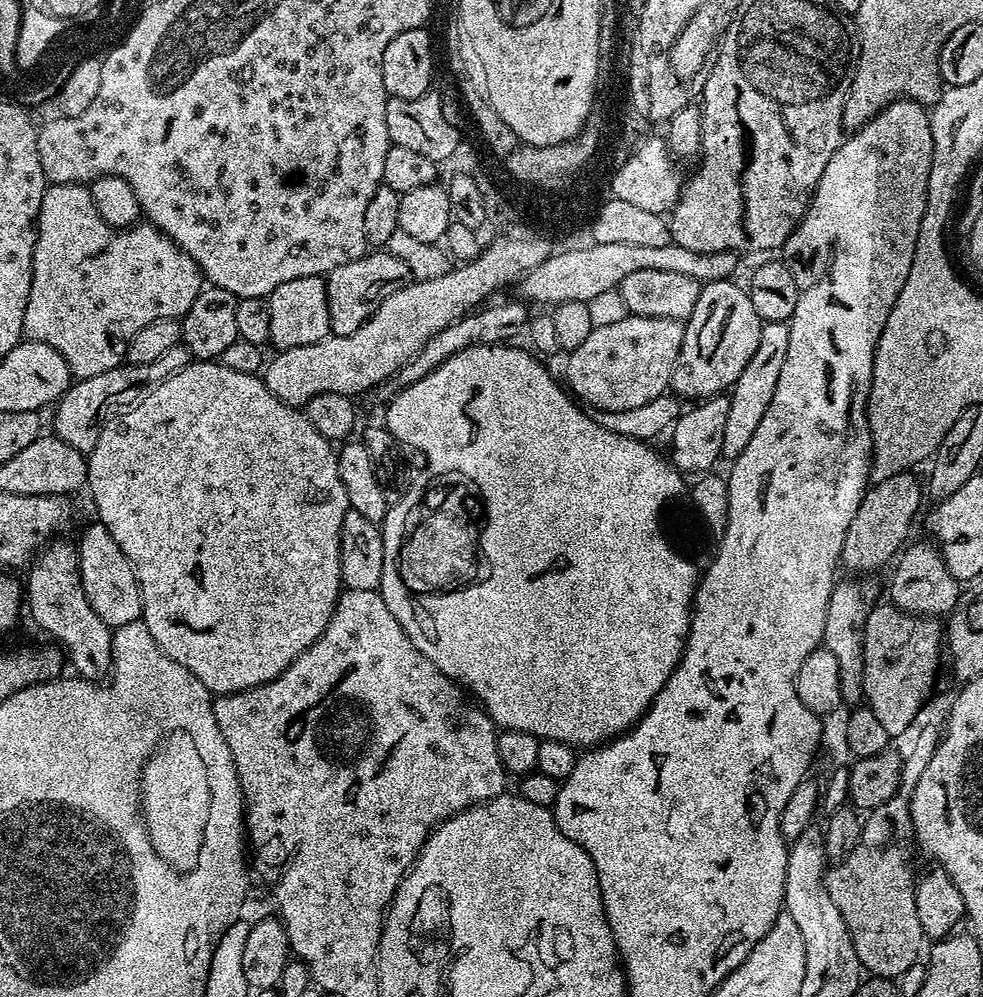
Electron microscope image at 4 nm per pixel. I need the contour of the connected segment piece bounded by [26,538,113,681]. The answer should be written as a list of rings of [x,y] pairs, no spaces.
[[[62,538],[51,541],[33,559],[27,569],[28,584],[26,580],[26,612],[32,615],[32,620],[44,632],[49,632],[51,639],[62,649],[67,663],[76,667],[77,677],[99,681],[107,677],[112,670],[112,634],[113,629],[109,628],[98,614],[94,614],[94,606],[86,602],[86,590],[82,590],[82,578],[80,577],[80,554],[75,543],[67,544]]]

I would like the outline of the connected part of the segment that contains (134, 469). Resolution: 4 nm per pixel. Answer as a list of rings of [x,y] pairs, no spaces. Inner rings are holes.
[[[190,362],[185,368],[178,370],[170,378],[166,378],[166,382],[162,382],[153,392],[146,394],[137,404],[121,412],[120,415],[112,417],[98,434],[94,450],[87,453],[88,483],[86,492],[92,495],[92,504],[96,507],[97,514],[100,515],[97,516],[99,523],[104,524],[106,530],[110,530],[110,538],[114,538],[114,542],[118,542],[118,546],[122,546],[122,554],[126,554],[126,558],[132,563],[132,569],[136,572],[140,583],[140,597],[144,603],[142,623],[150,630],[156,645],[170,658],[174,658],[174,662],[186,666],[186,670],[190,670],[190,674],[194,674],[194,678],[198,678],[198,682],[202,682],[202,686],[206,686],[209,692],[213,694],[241,692],[250,690],[254,686],[262,686],[266,682],[278,678],[291,666],[294,658],[298,658],[298,654],[305,652],[326,630],[342,591],[340,535],[342,534],[342,522],[350,511],[346,498],[346,486],[342,486],[342,478],[336,469],[336,454],[337,449],[334,447],[333,441],[318,434],[318,430],[314,430],[314,426],[310,426],[310,422],[299,407],[282,402],[274,394],[270,394],[270,390],[264,385],[264,381],[259,375],[238,374],[238,370],[230,370],[225,364],[219,362]]]

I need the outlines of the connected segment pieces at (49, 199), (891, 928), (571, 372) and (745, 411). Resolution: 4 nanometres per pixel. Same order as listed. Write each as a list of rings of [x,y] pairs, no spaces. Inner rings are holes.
[[[49,183],[42,194],[42,206],[38,210],[36,219],[36,241],[34,242],[34,254],[32,255],[32,281],[30,282],[30,294],[26,302],[26,318],[24,319],[24,336],[29,340],[46,342],[46,346],[54,346],[62,358],[66,358],[66,366],[70,366],[73,377],[76,380],[94,378],[94,374],[106,374],[106,370],[114,370],[119,364],[125,363],[128,355],[128,343],[142,326],[150,326],[158,318],[170,318],[175,320],[183,318],[194,306],[194,298],[198,298],[202,287],[200,267],[164,232],[158,231],[154,225],[147,222],[137,222],[130,228],[117,228],[113,230],[104,221],[102,214],[98,214],[98,206],[92,201],[92,189],[88,184],[54,184]]]
[[[897,794],[891,796],[882,806],[871,809],[863,817],[862,827],[860,830],[860,842],[856,845],[856,849],[852,851],[849,856],[843,857],[839,862],[827,869],[824,881],[828,887],[828,893],[830,898],[834,898],[834,906],[838,906],[838,910],[842,910],[842,918],[846,922],[846,926],[852,931],[852,940],[856,944],[856,953],[860,959],[861,965],[865,969],[868,968],[873,977],[887,977],[887,978],[899,978],[904,971],[909,970],[910,966],[919,961],[922,956],[922,948],[920,952],[920,943],[925,943],[926,937],[922,926],[918,922],[918,906],[916,905],[916,886],[914,883],[914,875],[912,876],[912,848],[914,852],[914,845],[916,844],[916,831],[912,825],[912,815],[908,809],[909,797],[904,794]]]
[[[631,314],[622,318],[622,322],[593,328],[582,346],[567,353],[567,387],[571,395],[589,409],[602,412],[634,410],[634,406],[642,406],[669,391],[683,337],[681,321]]]
[[[785,322],[761,323],[758,334],[758,350],[746,362],[746,370],[738,378],[738,382],[730,389],[730,415],[726,417],[726,434],[722,434],[722,453],[725,457],[735,458],[746,450],[746,442],[758,430],[758,422],[762,422],[762,414],[766,414],[766,406],[770,406],[770,398],[774,398],[774,390],[778,386],[778,374],[782,374],[782,362],[786,362],[786,346],[790,346],[790,330]]]

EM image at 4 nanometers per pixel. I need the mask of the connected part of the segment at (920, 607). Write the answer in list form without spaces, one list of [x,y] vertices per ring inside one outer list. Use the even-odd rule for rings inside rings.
[[[909,543],[895,557],[896,569],[892,572],[892,581],[888,584],[887,599],[901,612],[910,612],[914,616],[940,618],[951,612],[958,602],[962,591],[961,581],[950,574],[939,547],[928,544]],[[932,547],[932,548],[931,548]],[[941,615],[941,616],[940,616]]]

